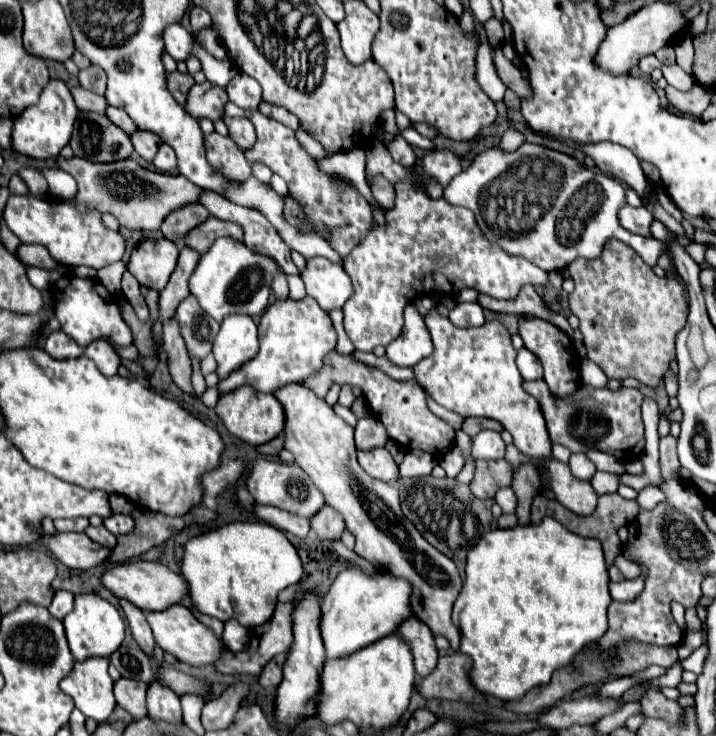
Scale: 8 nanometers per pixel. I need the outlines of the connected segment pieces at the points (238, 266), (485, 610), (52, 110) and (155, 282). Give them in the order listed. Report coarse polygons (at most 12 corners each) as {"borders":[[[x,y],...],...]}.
{"borders":[[[218,238],[188,286],[216,322],[262,314],[278,264]],[[554,518],[466,556],[452,620],[502,702],[608,630],[600,540]],[[62,80],[14,118],[12,150],[56,158],[78,108]],[[168,238],[140,242],[128,262],[136,280],[162,290],[178,262]]]}

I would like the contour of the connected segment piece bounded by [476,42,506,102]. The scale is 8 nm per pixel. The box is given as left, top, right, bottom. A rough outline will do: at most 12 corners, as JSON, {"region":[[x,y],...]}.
{"region":[[482,42],[476,56],[476,82],[498,102],[506,86],[492,64],[492,46]]}

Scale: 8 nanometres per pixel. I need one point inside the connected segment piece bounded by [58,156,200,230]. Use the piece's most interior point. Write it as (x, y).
(139, 198)

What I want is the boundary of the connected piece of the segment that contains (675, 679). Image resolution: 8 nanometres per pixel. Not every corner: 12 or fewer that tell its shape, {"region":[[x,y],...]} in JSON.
{"region":[[678,660],[666,674],[650,679],[654,687],[677,687],[683,667]]}

